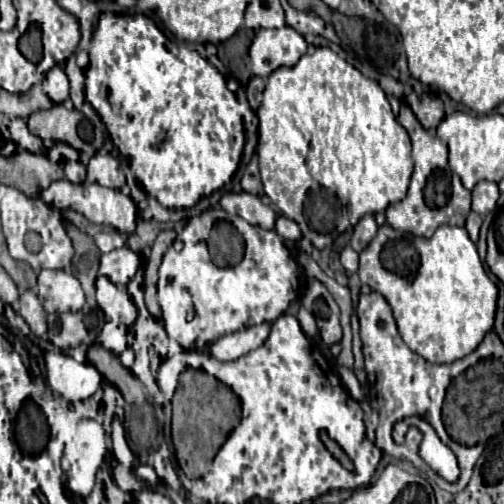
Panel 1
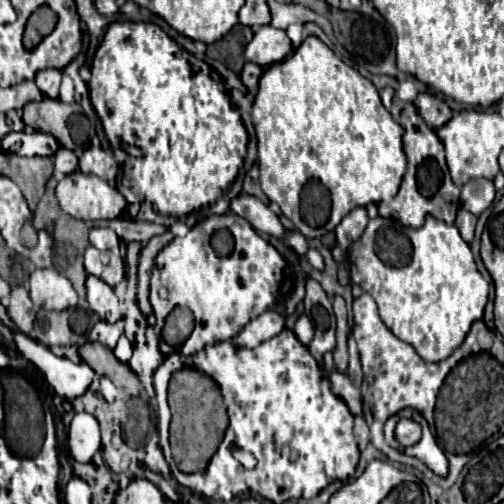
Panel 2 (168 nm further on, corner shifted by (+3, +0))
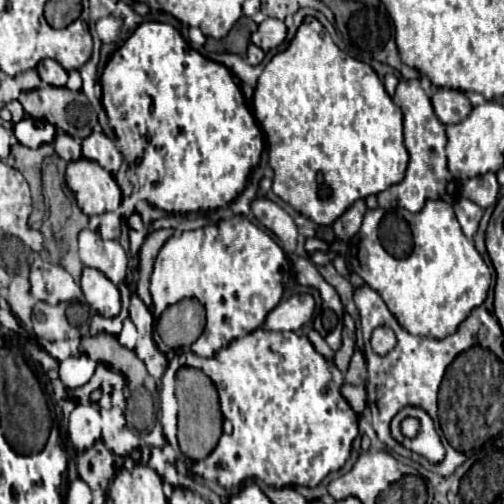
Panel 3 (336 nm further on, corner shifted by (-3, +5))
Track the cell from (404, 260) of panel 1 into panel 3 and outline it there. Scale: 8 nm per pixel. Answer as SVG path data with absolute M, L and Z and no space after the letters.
M427 201L419 213L381 207L369 209L361 231L357 233L357 257L353 257L353 263L353 271L383 297L387 309L395 315L399 325L411 335L429 339L445 339L447 335L453 335L459 323L463 323L475 307L483 305L491 287L489 267L477 253L475 243L463 235L453 207L445 201Z

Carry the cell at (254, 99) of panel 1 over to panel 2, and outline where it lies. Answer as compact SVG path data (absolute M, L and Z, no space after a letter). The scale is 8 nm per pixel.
M247 62L245 66L243 66L243 70L241 70L241 80L243 80L243 84L247 86L247 90L255 90L257 88L257 82L259 82L259 78L261 78L261 68L257 66L257 64L253 64L253 62Z

